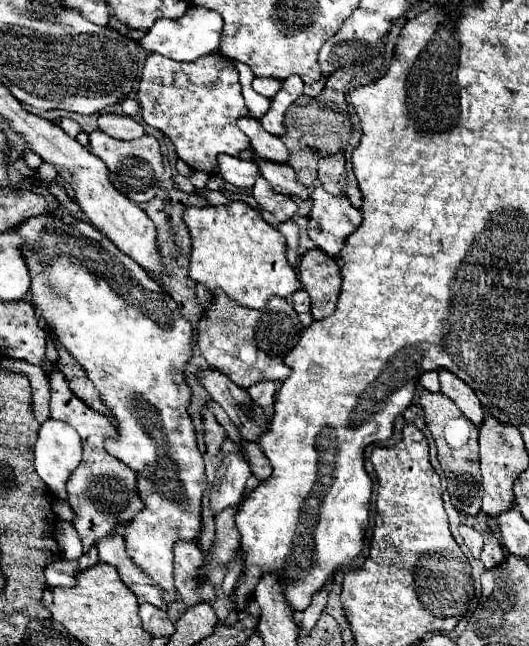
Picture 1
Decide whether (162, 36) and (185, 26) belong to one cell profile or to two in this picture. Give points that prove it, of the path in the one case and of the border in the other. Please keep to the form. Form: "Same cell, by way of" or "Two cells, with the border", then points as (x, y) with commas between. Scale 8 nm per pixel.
Same cell, by way of (175, 34)

